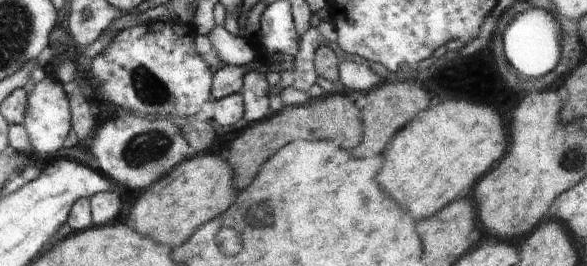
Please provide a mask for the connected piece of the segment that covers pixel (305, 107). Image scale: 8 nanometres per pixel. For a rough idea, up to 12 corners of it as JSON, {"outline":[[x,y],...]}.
{"outline":[[349,94],[285,106],[243,126],[225,154],[244,190],[296,139],[363,139]]}

